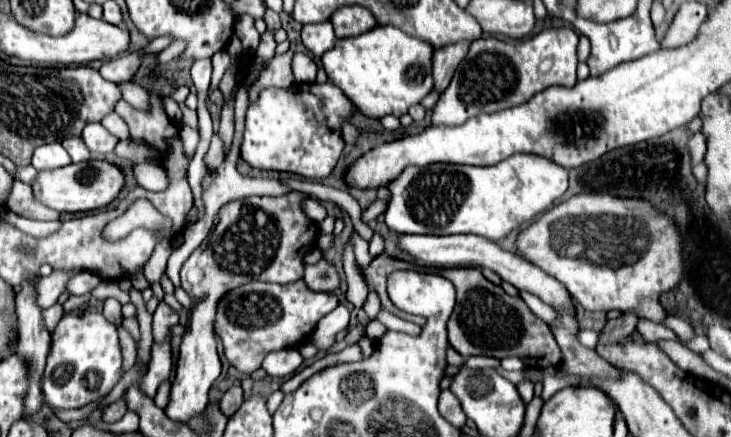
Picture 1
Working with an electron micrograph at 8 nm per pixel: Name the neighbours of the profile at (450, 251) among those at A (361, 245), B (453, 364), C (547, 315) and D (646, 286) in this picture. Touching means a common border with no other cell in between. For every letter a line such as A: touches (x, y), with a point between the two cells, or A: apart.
A: apart
B: apart
C: touches (539, 298)
D: touches (548, 274)

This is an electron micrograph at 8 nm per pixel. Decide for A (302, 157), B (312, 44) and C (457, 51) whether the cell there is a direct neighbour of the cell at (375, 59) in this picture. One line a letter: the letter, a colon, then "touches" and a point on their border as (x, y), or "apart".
A: touches (343, 93)
B: touches (329, 48)
C: touches (431, 69)

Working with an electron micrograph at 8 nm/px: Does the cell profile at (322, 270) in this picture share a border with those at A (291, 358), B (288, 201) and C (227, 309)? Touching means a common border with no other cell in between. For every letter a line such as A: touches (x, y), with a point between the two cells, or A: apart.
A: apart
B: touches (302, 270)
C: touches (315, 290)

